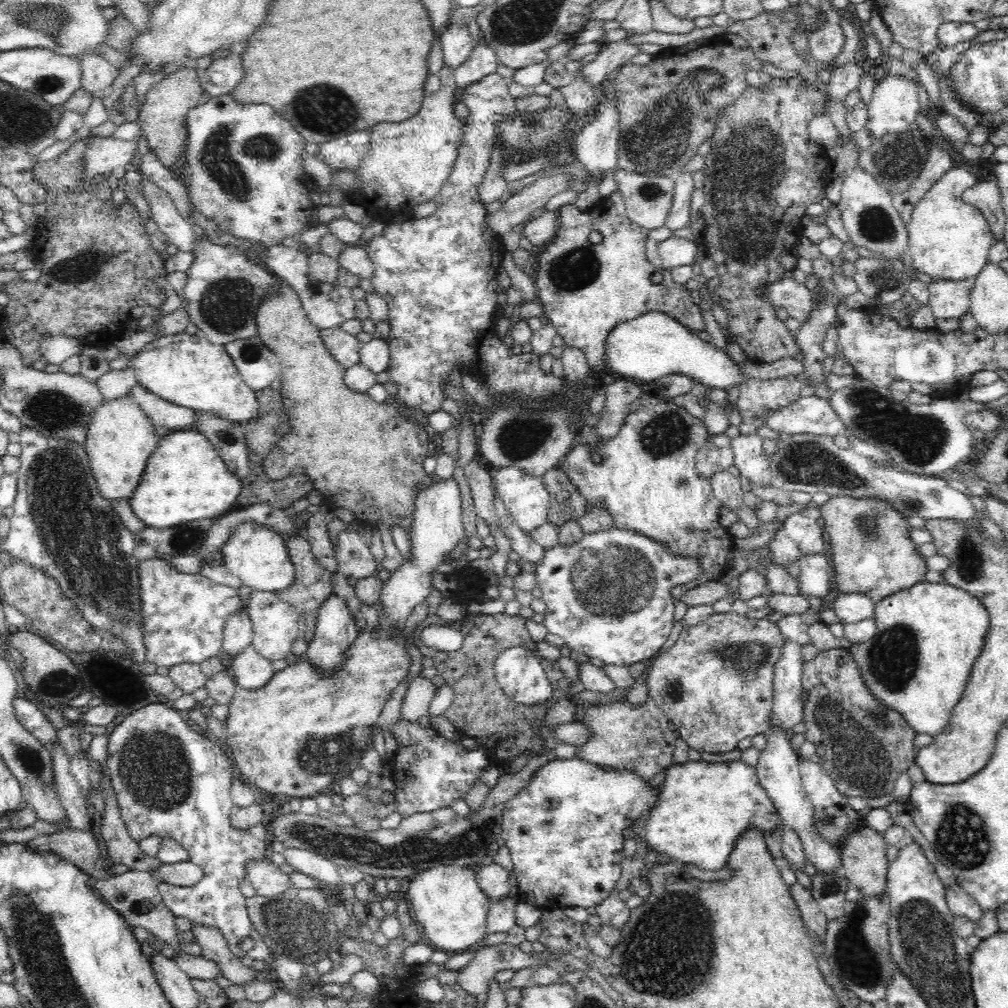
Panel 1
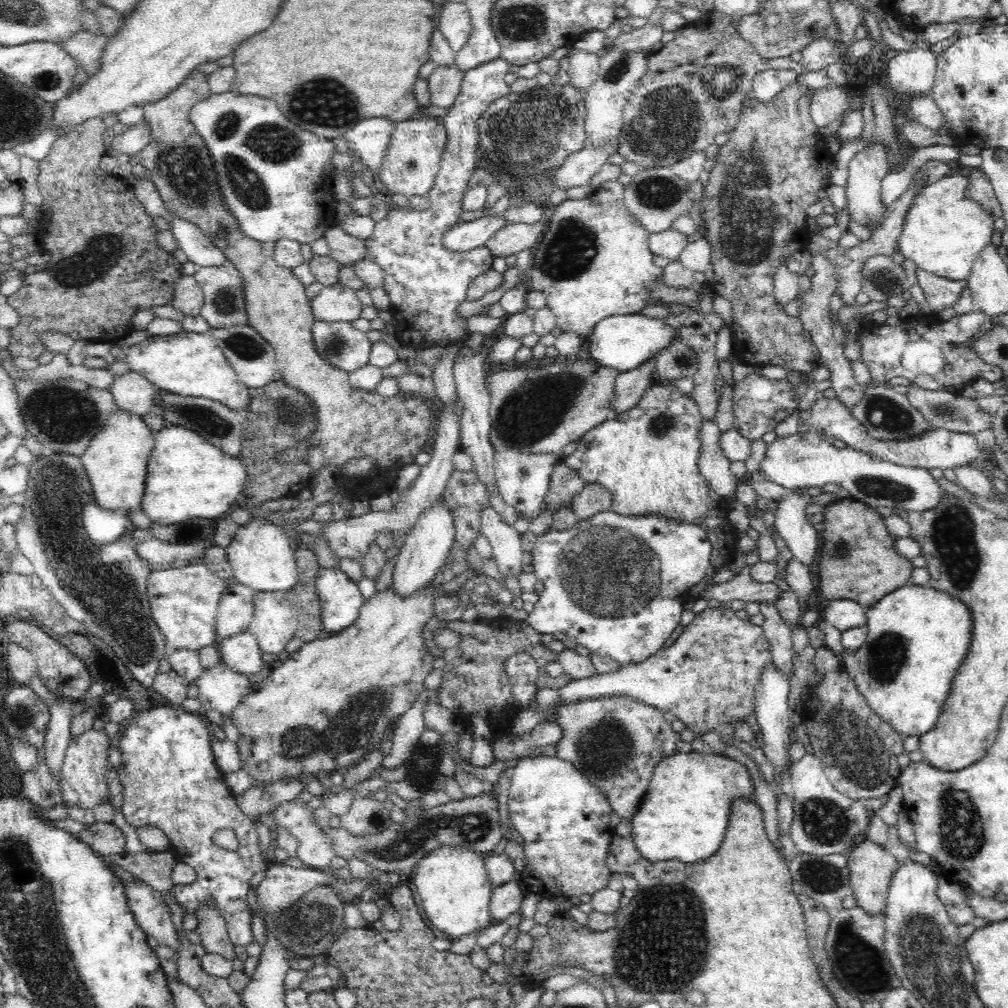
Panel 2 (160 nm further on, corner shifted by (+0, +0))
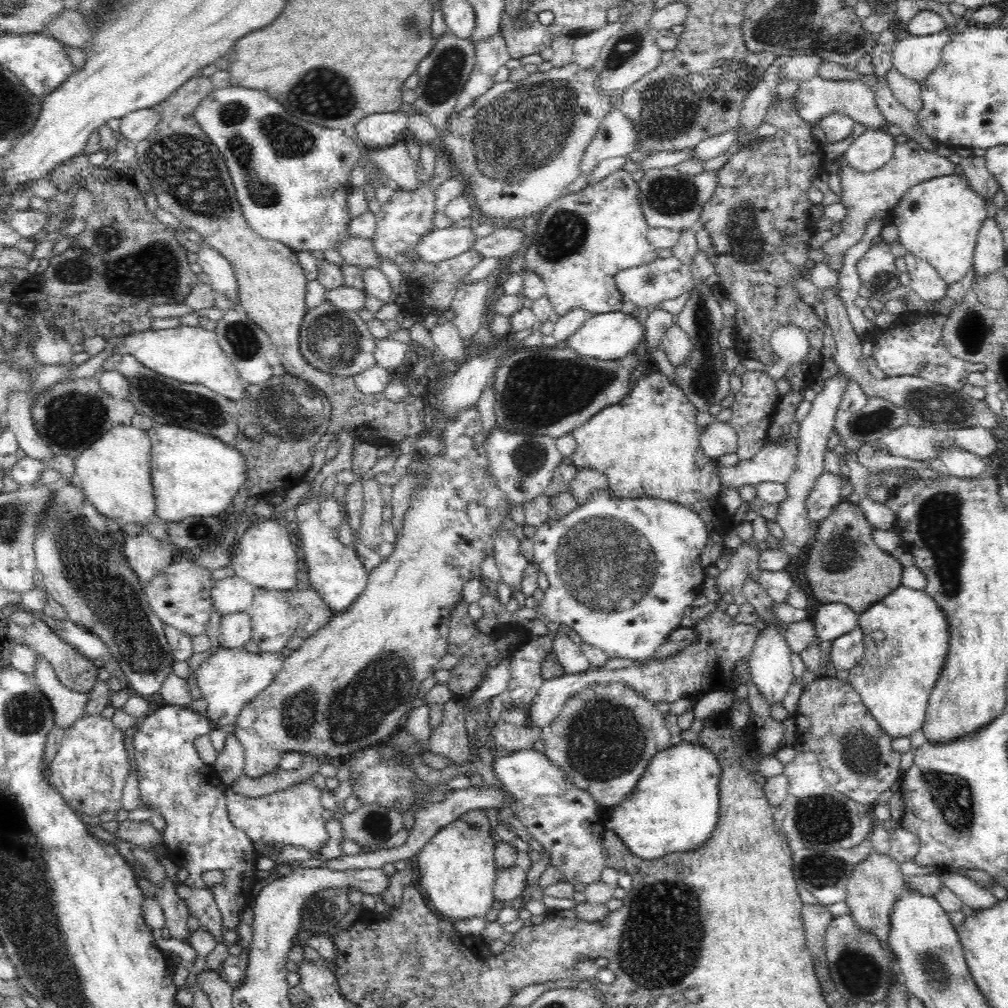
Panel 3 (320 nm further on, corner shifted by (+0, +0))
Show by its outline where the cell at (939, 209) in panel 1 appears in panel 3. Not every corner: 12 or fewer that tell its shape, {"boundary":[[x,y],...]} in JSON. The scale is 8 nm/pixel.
{"boundary":[[962,174],[909,188],[889,222],[950,285],[973,268],[984,198]]}

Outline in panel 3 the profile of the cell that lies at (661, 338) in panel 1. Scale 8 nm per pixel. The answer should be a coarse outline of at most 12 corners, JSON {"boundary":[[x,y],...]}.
{"boundary":[[593,314],[565,340],[579,356],[634,354],[645,327],[636,314]]}

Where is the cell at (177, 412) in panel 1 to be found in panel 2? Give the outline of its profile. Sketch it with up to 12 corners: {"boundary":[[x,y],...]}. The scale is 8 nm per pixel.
{"boundary":[[120,369],[109,391],[119,408],[144,416],[157,396],[146,377]]}

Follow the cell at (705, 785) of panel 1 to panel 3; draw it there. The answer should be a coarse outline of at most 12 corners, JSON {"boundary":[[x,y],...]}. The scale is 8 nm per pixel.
{"boundary":[[657,752],[606,830],[653,861],[708,842],[718,757]]}

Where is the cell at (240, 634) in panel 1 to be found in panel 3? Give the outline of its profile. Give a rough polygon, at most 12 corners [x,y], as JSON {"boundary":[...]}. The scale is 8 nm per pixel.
{"boundary":[[240,576],[216,581],[213,605],[221,616],[246,612],[255,587]]}

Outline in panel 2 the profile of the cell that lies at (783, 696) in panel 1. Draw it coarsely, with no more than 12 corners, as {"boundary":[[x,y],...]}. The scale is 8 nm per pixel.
{"boundary":[[775,604],[758,605],[774,665],[794,673],[792,630]]}

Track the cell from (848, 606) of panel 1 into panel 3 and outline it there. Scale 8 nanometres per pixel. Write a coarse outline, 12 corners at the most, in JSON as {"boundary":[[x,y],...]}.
{"boundary":[[822,604],[811,622],[817,643],[858,627],[859,614]]}

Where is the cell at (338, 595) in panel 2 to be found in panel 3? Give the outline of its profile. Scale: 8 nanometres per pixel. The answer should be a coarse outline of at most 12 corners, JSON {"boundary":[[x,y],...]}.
{"boundary":[[334,493],[294,509],[309,582],[348,610],[369,574],[336,530],[348,520]]}

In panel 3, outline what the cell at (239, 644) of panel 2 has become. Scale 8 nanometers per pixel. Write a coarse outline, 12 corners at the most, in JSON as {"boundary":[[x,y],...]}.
{"boundary":[[248,612],[222,616],[221,647],[241,649],[252,640]]}

